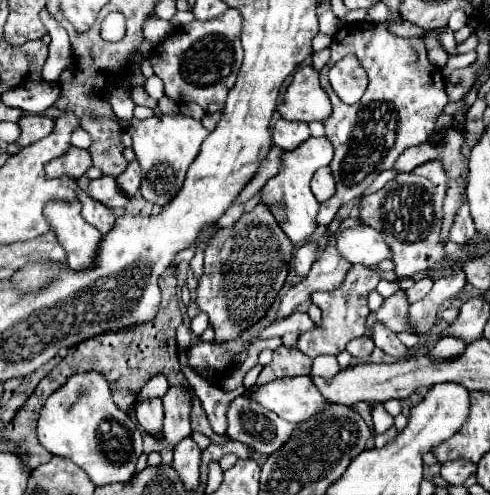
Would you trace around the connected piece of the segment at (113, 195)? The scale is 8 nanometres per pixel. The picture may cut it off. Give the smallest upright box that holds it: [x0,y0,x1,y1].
[88,175,130,207]

